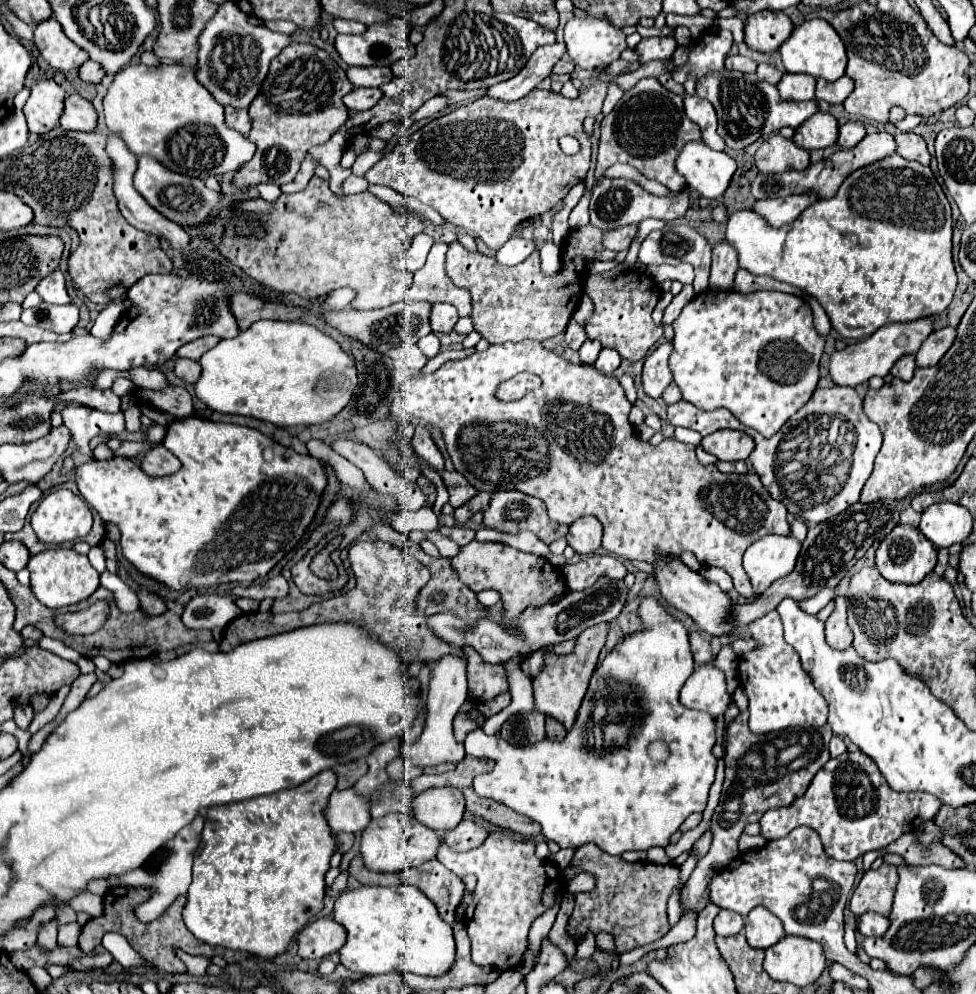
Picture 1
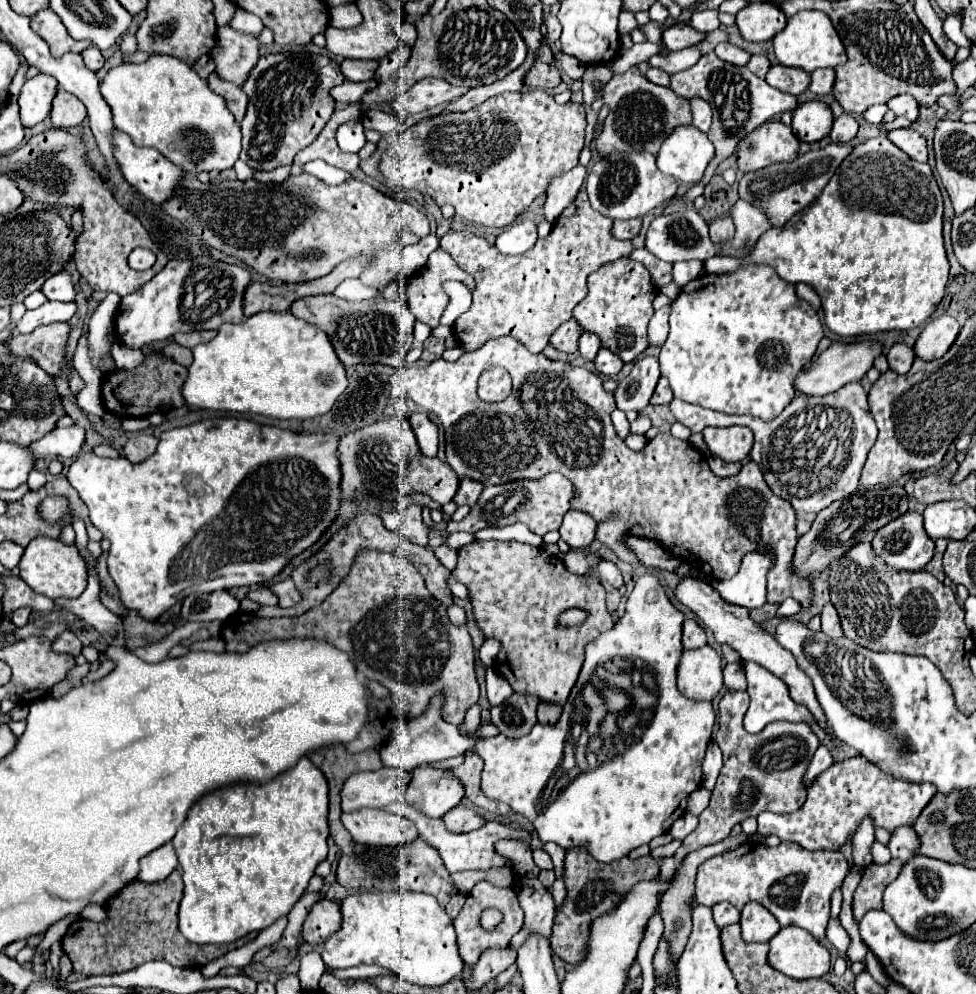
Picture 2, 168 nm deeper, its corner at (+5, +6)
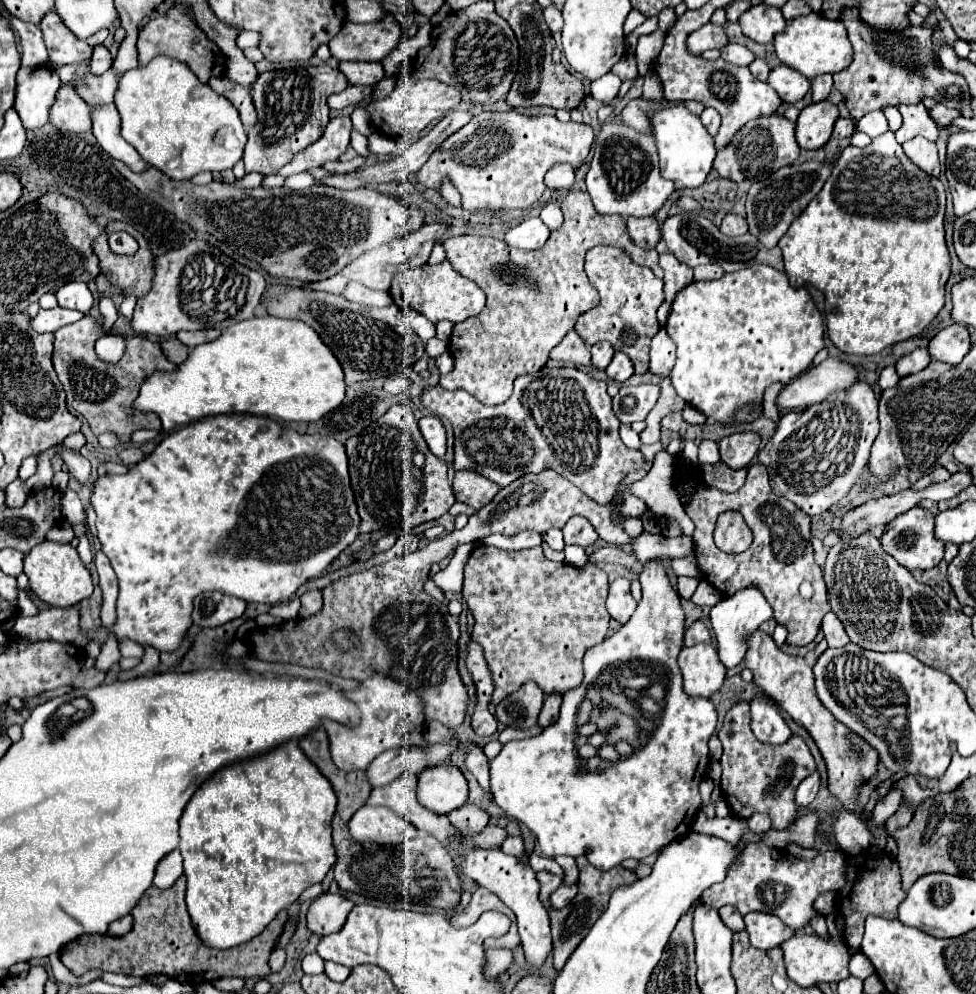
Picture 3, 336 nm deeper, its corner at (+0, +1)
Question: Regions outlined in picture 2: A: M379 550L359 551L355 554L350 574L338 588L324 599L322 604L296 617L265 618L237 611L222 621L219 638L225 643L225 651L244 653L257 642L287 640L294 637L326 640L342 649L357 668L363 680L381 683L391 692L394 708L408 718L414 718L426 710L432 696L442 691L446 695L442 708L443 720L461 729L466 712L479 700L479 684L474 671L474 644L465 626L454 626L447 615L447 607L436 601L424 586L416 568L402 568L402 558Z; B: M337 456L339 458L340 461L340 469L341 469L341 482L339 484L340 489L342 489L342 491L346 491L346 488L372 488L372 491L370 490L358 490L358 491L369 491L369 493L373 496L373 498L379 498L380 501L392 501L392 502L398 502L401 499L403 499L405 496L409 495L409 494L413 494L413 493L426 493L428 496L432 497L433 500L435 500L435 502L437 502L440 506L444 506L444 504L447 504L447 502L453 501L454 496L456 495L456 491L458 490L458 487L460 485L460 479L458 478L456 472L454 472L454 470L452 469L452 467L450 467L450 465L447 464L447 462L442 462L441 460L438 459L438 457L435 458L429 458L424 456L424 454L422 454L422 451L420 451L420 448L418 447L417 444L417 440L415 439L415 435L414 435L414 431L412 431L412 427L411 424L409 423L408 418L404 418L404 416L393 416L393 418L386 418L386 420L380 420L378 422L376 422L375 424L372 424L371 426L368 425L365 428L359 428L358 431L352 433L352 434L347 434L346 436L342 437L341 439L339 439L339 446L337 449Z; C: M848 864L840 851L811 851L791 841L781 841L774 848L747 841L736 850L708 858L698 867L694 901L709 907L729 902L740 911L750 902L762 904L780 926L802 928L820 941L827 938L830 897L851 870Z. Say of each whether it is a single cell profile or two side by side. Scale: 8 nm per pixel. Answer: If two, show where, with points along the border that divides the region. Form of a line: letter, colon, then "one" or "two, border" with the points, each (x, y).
A: one
B: one
C: one

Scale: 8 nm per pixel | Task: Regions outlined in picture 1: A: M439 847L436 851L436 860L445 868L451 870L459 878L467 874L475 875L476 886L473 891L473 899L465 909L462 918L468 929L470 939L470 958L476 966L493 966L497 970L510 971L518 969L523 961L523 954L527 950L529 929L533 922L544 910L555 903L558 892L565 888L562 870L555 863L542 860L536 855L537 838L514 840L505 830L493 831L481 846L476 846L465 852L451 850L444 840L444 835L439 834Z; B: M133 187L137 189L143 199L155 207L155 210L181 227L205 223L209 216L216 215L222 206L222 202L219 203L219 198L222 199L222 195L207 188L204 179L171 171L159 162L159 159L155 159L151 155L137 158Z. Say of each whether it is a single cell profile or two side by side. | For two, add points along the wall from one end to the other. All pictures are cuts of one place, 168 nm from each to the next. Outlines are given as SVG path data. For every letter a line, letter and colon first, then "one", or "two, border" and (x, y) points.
A: one
B: one

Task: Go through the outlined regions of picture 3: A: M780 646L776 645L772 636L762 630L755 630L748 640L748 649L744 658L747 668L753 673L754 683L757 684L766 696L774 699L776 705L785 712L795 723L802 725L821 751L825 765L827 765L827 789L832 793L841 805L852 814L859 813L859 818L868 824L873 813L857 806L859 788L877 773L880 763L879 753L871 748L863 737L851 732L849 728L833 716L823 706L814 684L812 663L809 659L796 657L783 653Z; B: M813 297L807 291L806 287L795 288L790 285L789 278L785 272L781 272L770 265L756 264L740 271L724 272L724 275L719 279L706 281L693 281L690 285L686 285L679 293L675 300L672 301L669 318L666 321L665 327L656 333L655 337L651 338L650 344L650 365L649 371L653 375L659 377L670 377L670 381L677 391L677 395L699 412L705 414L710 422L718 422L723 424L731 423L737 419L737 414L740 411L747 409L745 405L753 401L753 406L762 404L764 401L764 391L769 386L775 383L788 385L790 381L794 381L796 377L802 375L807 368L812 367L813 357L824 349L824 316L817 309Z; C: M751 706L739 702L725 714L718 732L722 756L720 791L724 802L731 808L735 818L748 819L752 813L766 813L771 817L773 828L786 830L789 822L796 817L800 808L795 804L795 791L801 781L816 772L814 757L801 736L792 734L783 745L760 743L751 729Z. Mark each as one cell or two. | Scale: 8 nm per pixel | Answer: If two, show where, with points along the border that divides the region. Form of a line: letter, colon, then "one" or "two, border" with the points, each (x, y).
A: one
B: two, border (664, 328), (675, 346), (675, 362), (671, 367), (670, 376)
C: one

